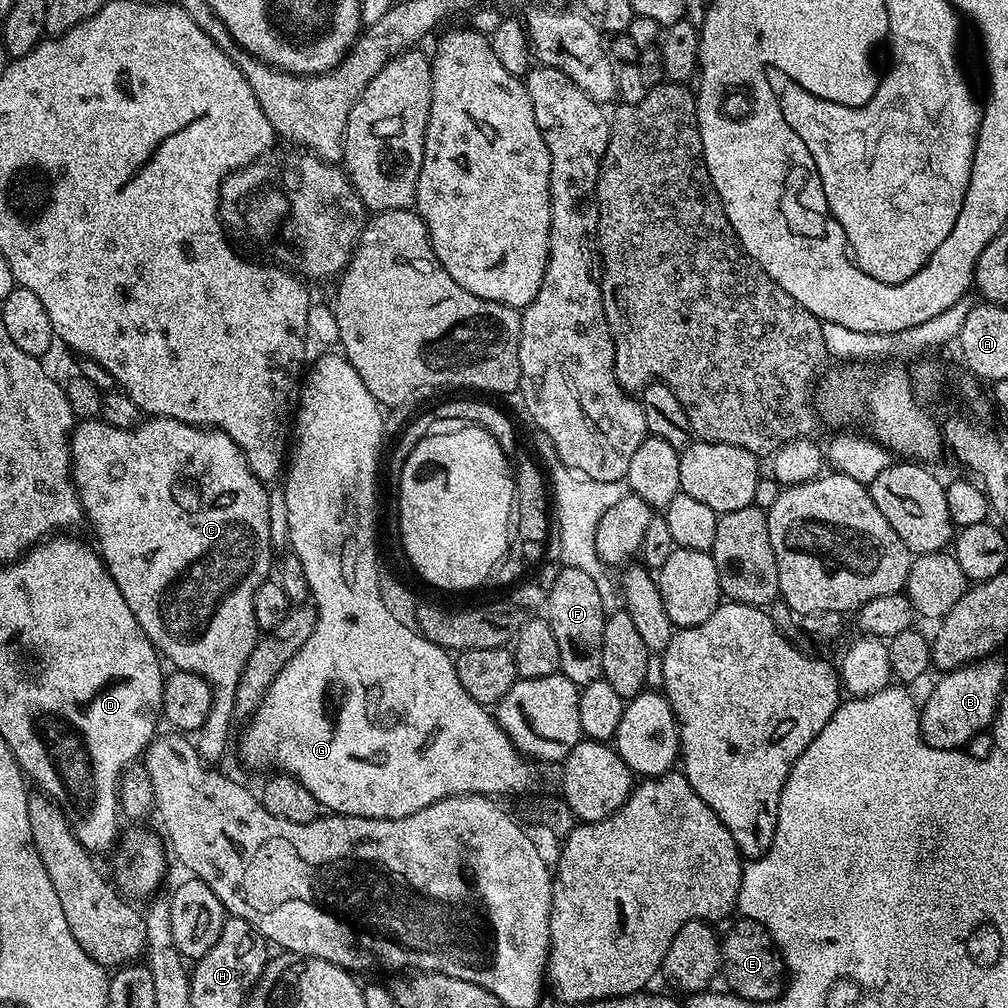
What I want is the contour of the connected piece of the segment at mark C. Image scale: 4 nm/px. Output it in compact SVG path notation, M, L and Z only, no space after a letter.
M154 416L151 418L141 419L140 423L134 428L119 428L118 426L110 426L102 418L94 420L80 420L76 427L72 430L72 484L76 488L76 493L80 499L80 504L84 507L84 514L87 523L92 523L92 532L96 535L95 543L98 545L100 559L104 561L104 566L109 574L114 578L114 582L118 586L118 590L122 590L122 598L126 598L126 602L130 606L130 610L134 610L134 618L138 618L138 626L142 626L144 633L152 639L152 645L156 647L157 653L163 654L172 663L173 669L181 672L189 672L190 674L198 674L208 684L212 685L212 705L210 706L210 714L206 714L206 722L201 726L199 732L195 733L194 743L198 754L204 759L204 763L209 766L216 766L220 759L224 756L224 751L228 748L228 731L234 725L234 698L238 690L238 678L242 678L242 666L246 666L246 658L250 658L250 650L254 650L258 639L258 629L256 627L256 619L254 618L254 594L258 594L258 586L262 586L264 580L269 579L271 570L274 568L274 560L272 564L272 516L268 513L268 492L265 481L257 478L250 470L248 459L242 454L242 450L234 442L234 438L230 438L226 433L219 432L216 428L199 428L197 424L187 424L181 420L174 418L166 418L165 416Z

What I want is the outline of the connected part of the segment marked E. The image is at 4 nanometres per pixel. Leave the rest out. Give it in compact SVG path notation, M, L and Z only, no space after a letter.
M740 918L732 928L732 933L722 940L722 968L728 972L728 980L732 983L731 991L743 1000L777 1000L786 987L786 969L768 929L751 918Z

